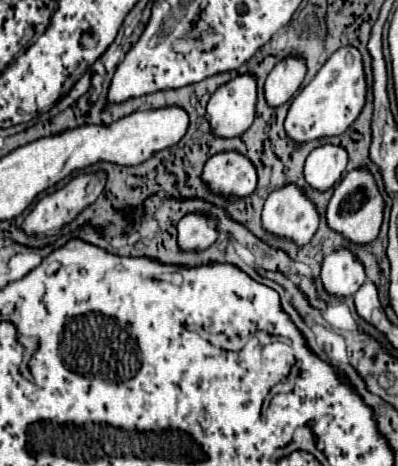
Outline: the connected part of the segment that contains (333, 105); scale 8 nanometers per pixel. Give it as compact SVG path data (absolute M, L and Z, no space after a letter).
M351 44L339 48L315 74L315 78L291 102L291 108L285 120L285 130L289 138L301 144L321 136L343 134L361 114L365 106L365 94L367 94L367 80L365 80L361 52Z

